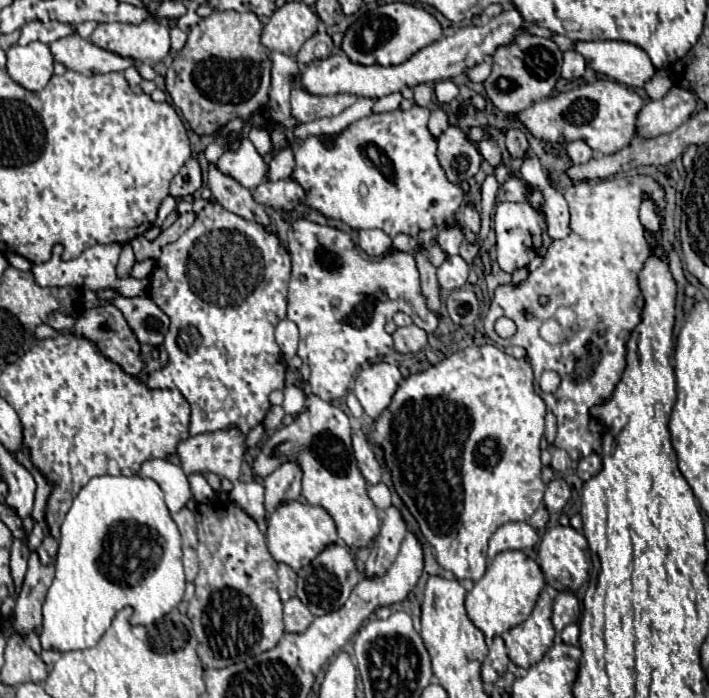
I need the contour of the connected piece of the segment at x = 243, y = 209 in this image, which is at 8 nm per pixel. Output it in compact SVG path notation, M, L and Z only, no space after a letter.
M209 164L207 188L215 196L215 200L223 208L227 208L229 212L233 212L233 214L237 214L237 216L241 216L245 220L253 220L253 222L261 224L263 228L269 228L269 232L273 230L271 224L269 224L269 216L265 212L265 208L253 200L251 190L243 188L231 176L223 174L215 164Z

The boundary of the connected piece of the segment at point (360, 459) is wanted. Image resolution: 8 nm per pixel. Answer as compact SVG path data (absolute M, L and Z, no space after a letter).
M361 432L353 434L353 452L355 452L357 466L359 466L365 482L367 484L379 484L379 480L381 480L381 466L379 466L377 458L375 458L373 446L369 444L365 434L361 434Z

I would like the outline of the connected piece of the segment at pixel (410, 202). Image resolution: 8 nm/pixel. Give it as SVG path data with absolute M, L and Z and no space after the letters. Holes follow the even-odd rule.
M413 106L411 110L393 110L385 114L371 114L341 134L335 136L333 148L327 148L319 136L305 138L299 148L295 150L295 172L291 174L305 190L303 204L315 208L317 212L325 214L327 218L341 220L349 224L353 230L363 228L379 228L391 238L397 234L417 236L421 230L429 230L433 226L441 226L455 218L455 212L463 206L463 190L457 184L451 184L439 166L437 160L437 140L427 130L429 108ZM367 148L377 148L379 158L371 158Z

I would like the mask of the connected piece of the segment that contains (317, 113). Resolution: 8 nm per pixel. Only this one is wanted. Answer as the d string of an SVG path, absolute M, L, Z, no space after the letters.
M297 86L291 90L291 112L299 122L311 122L331 114L337 116L345 108L349 108L353 102L357 102L357 96L351 96L351 94L315 96Z

